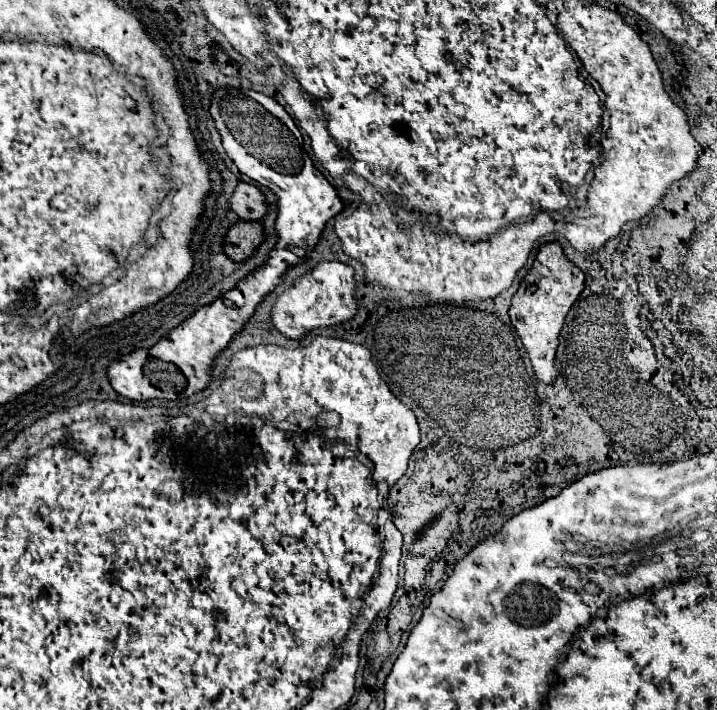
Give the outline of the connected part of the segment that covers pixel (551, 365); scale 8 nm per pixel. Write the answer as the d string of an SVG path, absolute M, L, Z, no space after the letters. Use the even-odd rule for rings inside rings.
M550 242L550 244L540 246L540 252L538 252L532 268L528 270L528 274L520 282L518 292L512 298L512 306L510 306L512 326L516 328L522 344L528 352L528 358L532 362L536 378L544 384L552 384L558 376L558 370L556 370L556 348L560 342L558 336L564 326L566 314L570 312L572 304L576 302L576 298L580 296L582 290L584 290L582 270L576 268L564 256L562 246L558 242Z

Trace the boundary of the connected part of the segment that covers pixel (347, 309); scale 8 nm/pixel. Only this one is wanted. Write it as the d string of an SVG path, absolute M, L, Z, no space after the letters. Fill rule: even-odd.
M338 260L318 262L314 270L296 278L294 284L276 298L270 310L270 318L276 330L280 330L284 336L300 340L308 330L350 320L356 314L354 286L356 282L352 282L352 268L348 264Z

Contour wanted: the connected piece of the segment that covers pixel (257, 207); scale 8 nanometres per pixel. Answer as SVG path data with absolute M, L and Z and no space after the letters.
M246 182L236 184L228 204L242 220L260 220L266 214L262 192Z

